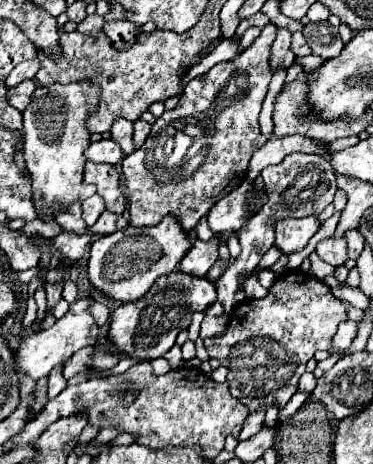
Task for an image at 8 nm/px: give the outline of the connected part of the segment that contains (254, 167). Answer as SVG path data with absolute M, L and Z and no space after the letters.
M298 134L296 136L284 136L284 138L268 138L268 142L252 154L246 178L250 182L254 182L266 166L280 164L284 160L284 156L288 156L292 152L312 152L312 154L318 154L318 156L330 160L328 158L330 154L326 154L328 150L322 148L320 140L310 140L310 138L298 136Z

